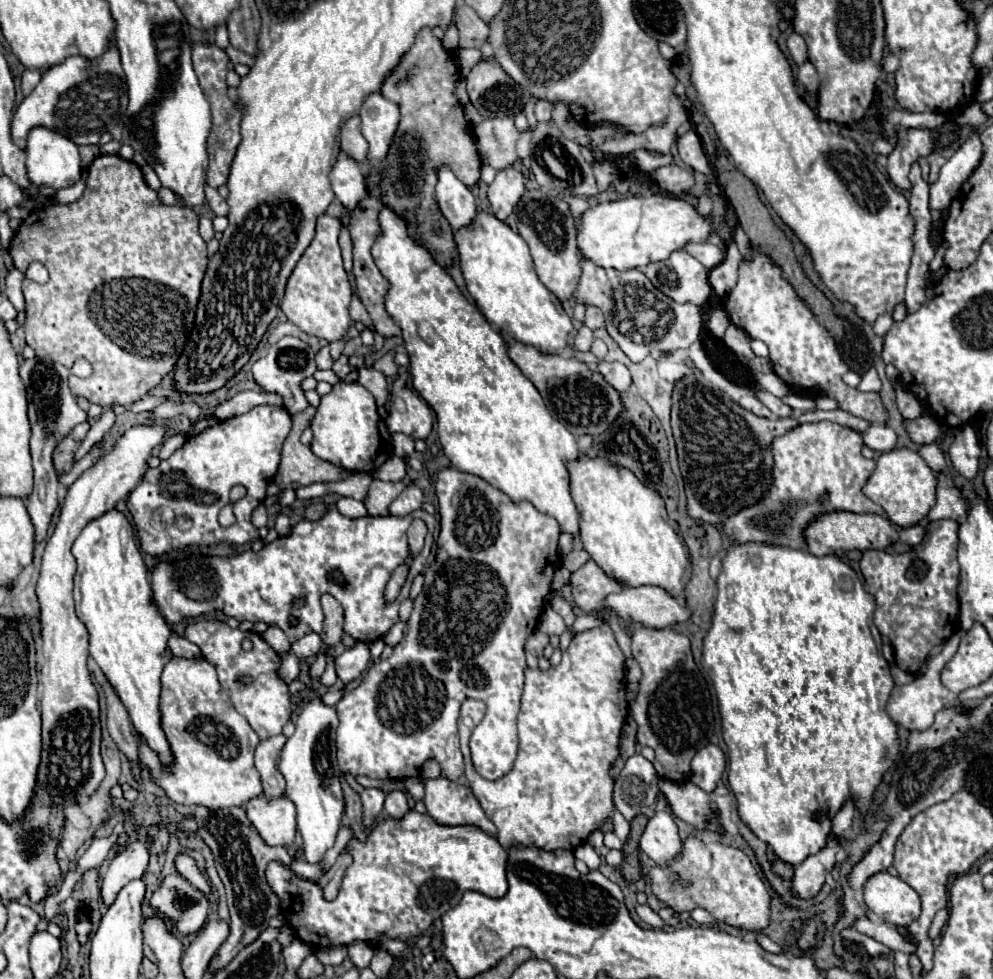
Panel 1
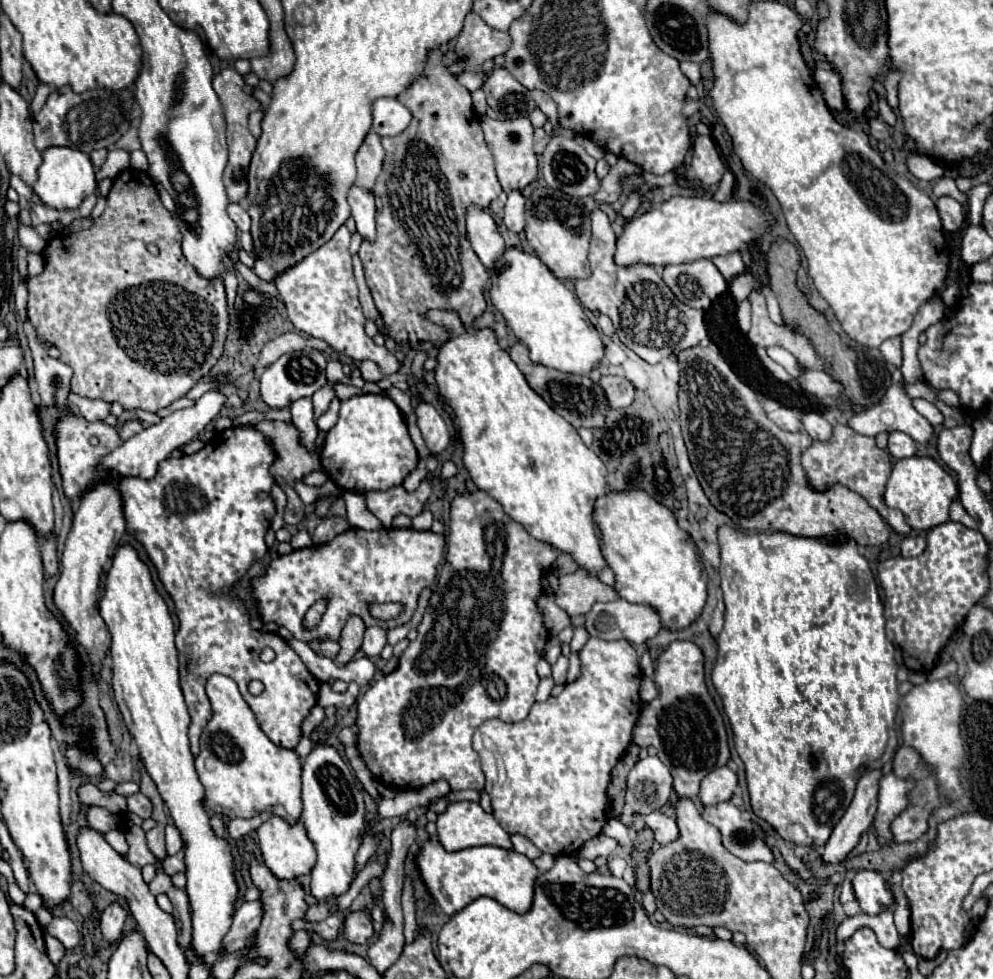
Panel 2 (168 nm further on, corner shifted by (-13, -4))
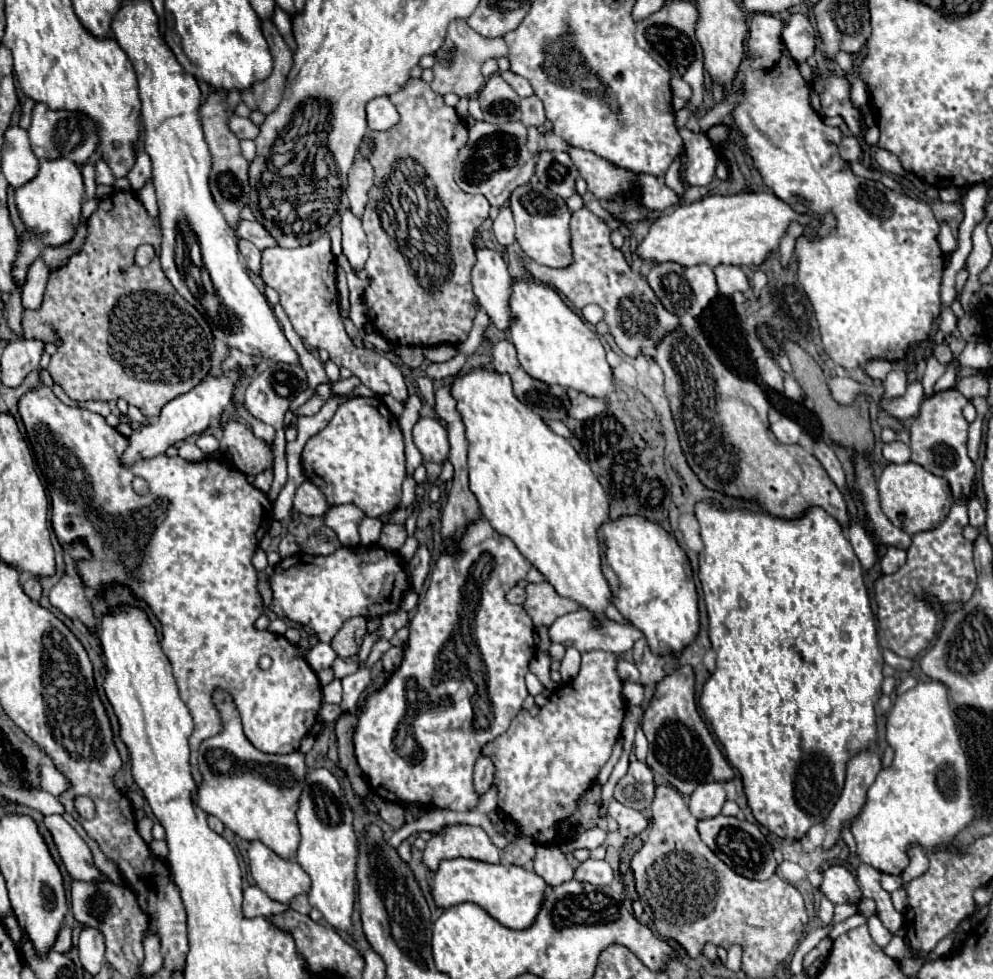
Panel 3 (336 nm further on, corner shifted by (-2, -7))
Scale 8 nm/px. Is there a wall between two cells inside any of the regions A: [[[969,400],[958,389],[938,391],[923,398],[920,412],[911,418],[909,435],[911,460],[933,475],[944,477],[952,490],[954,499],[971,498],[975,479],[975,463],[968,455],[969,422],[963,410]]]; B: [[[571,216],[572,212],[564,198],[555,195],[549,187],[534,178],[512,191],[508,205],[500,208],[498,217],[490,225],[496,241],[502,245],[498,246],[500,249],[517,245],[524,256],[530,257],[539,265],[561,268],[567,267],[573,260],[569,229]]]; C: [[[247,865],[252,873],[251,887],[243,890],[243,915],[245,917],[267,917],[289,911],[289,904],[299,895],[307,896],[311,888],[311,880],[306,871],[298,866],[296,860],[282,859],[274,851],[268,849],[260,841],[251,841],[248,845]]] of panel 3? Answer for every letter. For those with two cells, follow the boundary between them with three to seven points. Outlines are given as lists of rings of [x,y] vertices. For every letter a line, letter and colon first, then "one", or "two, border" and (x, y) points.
A: one
B: two, border (508, 205), (513, 217), (516, 244)
C: two, border (252, 883), (259, 886), (273, 900), (288, 904)

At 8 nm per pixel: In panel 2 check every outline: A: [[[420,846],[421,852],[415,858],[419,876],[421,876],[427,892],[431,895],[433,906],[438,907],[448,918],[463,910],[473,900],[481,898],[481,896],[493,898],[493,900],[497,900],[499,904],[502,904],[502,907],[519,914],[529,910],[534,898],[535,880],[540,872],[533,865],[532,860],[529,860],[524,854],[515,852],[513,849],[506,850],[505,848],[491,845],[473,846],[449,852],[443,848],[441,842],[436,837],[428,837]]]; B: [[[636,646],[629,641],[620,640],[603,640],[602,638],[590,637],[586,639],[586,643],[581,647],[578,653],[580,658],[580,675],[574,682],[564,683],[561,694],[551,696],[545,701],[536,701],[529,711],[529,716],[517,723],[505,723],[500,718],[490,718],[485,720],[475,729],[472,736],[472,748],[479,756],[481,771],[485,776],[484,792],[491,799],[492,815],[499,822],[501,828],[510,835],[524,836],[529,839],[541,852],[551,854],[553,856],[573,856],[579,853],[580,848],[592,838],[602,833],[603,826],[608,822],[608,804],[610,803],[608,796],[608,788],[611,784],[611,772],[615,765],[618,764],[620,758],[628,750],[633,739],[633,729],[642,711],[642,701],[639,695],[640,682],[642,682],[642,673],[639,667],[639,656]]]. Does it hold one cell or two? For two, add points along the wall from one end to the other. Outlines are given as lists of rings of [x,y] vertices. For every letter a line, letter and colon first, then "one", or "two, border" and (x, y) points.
A: one
B: one

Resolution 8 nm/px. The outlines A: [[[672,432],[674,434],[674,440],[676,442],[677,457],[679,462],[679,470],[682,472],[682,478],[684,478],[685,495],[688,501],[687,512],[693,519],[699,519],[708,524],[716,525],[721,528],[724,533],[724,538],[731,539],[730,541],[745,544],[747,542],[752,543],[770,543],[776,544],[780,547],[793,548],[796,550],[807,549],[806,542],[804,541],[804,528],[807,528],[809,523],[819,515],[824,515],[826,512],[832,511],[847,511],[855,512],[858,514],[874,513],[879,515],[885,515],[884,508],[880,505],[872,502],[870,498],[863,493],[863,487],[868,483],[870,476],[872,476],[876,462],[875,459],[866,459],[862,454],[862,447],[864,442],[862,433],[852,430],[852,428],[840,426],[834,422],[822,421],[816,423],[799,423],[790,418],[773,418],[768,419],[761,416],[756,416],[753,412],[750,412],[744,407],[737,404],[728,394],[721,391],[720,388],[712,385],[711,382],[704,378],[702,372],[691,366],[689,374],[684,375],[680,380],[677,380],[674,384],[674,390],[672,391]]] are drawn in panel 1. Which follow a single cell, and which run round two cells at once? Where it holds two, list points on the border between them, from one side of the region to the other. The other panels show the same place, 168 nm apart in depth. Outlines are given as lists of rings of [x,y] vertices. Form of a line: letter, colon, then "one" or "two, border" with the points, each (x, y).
A: two, border (798, 424), (771, 442), (772, 481), (767, 492), (755, 503), (729, 516), (721, 527)

